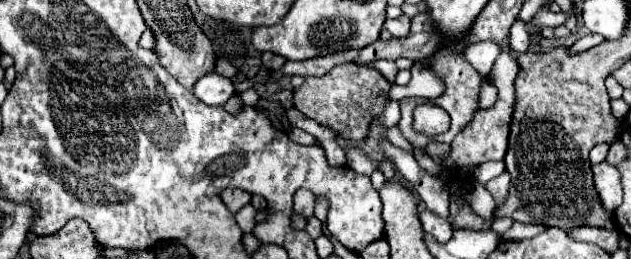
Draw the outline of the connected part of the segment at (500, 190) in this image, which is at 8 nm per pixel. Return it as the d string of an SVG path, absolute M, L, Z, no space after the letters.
M503 171L499 177L495 177L495 179L491 179L489 183L485 183L485 185L487 185L487 189L493 193L493 197L495 197L497 205L505 199L507 189L509 189L509 181L511 181L509 173L507 173L507 171Z

